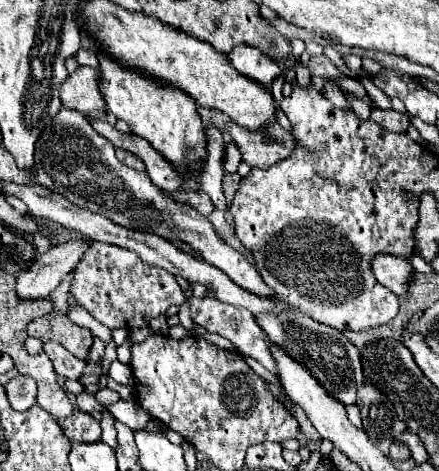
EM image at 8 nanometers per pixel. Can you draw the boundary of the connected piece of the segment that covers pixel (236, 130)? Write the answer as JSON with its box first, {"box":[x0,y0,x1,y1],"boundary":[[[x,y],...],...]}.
{"box":[228,124,296,168],"boundary":[[[230,124],[228,132],[242,150],[242,158],[252,168],[270,168],[294,152],[296,140],[280,124],[268,124],[266,128],[252,132],[238,124]]]}

